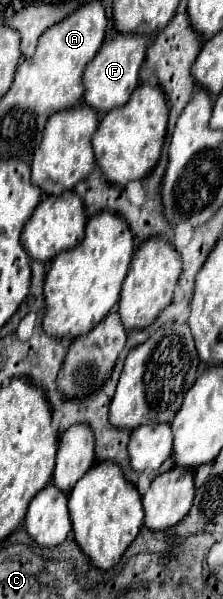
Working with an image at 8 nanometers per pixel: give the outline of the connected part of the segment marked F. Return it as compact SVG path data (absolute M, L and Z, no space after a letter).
M118 32L114 38L102 44L94 60L84 70L84 100L88 106L92 106L98 112L108 112L112 108L124 106L132 92L138 86L138 74L140 66L146 58L150 46L150 38L142 34L124 34Z

